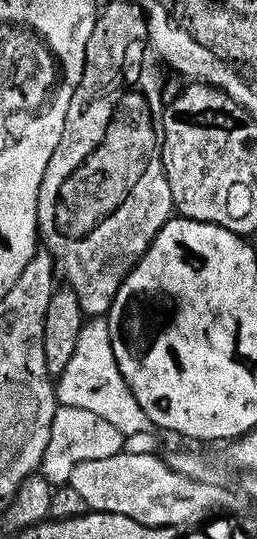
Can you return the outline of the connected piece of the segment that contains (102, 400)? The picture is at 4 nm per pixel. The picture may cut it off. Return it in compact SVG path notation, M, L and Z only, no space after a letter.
M92 320L85 325L84 331L82 332L82 336L78 340L78 348L76 349L76 352L72 359L70 360L70 364L66 369L62 371L62 373L59 375L58 378L58 402L60 406L69 406L70 408L82 408L86 412L94 412L94 416L102 416L102 420L110 420L110 424L114 424L114 428L118 428L121 430L121 432L124 433L124 435L129 434L137 434L138 432L146 432L146 429L144 429L144 426L153 426L151 420L147 420L144 422L144 419L147 418L146 412L144 411L142 414L140 414L139 410L136 410L136 406L138 405L138 400L136 397L132 395L132 389L129 388L129 386L126 384L126 380L122 376L122 372L120 371L118 374L116 374L116 371L119 370L118 368L118 360L116 359L116 355L118 353L117 347L112 347L112 330L110 327L107 326L107 321L104 320Z

